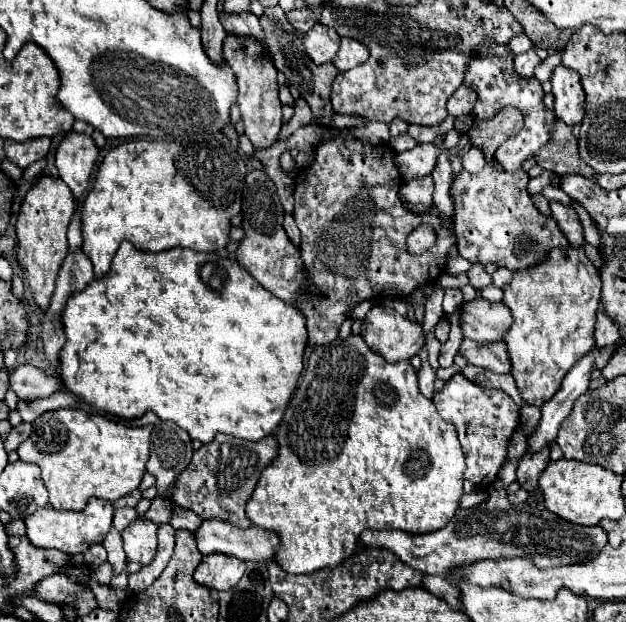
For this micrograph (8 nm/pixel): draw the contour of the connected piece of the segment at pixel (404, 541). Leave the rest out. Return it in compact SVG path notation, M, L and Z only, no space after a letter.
M518 425L514 435L510 437L508 459L500 469L500 475L488 489L488 499L472 509L458 509L458 513L452 517L452 521L448 521L444 529L426 535L412 535L406 531L366 529L360 535L360 545L388 549L412 569L418 569L428 575L440 575L446 579L456 565L484 561L484 559L528 557L538 567L558 567L558 565L576 565L576 563L592 561L608 543L606 533L600 525L596 527L572 525L570 521L564 521L546 509L536 509L534 505L528 503L512 505L508 501L507 487L516 480L518 459L524 453L524 447L526 447L526 437L524 433L520 433L520 425Z

